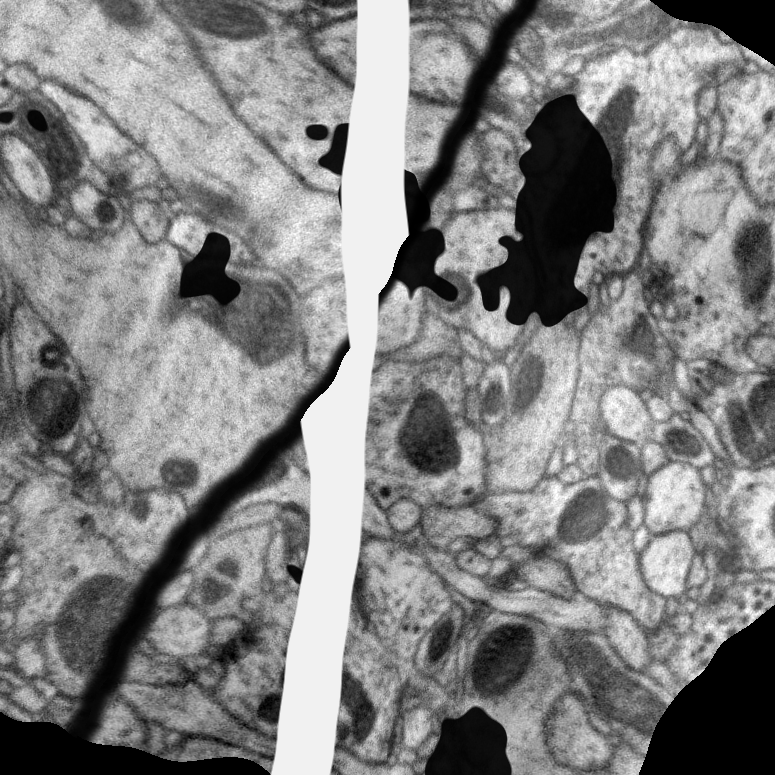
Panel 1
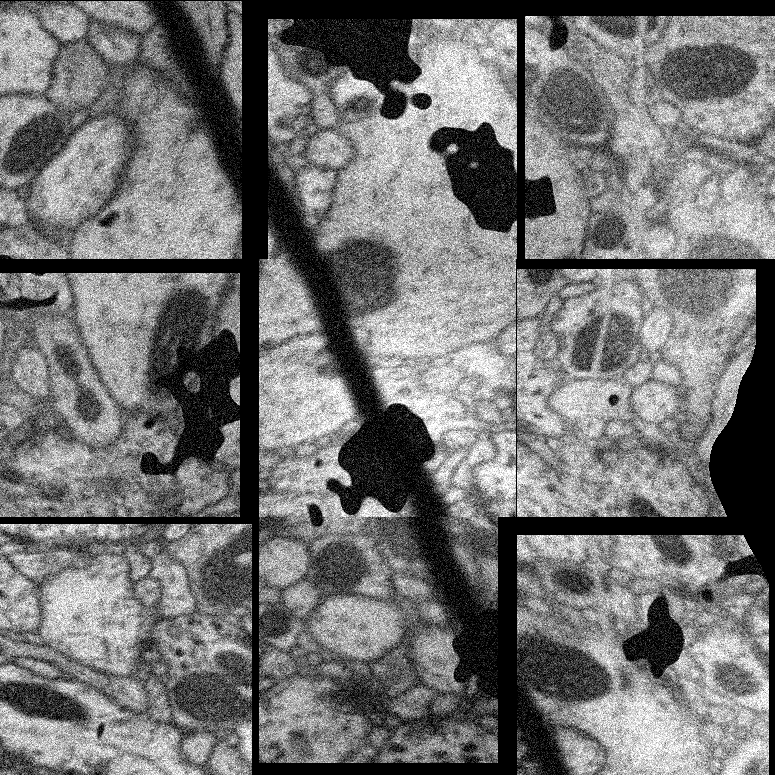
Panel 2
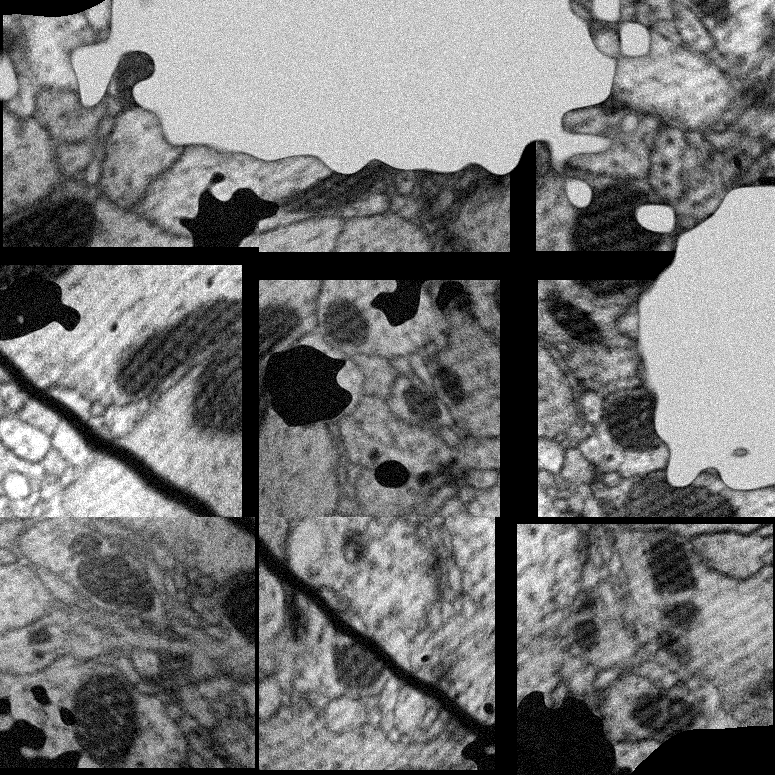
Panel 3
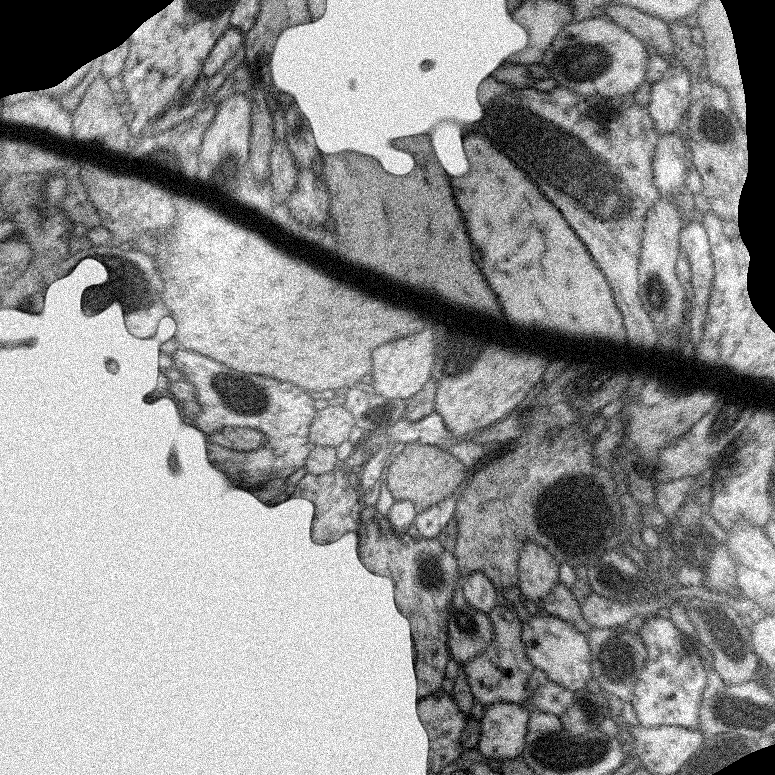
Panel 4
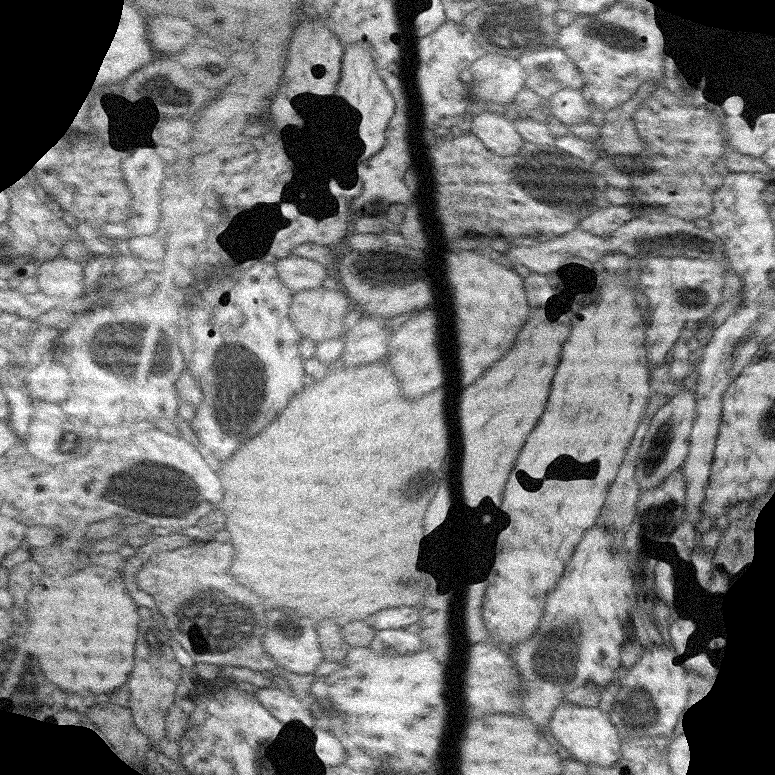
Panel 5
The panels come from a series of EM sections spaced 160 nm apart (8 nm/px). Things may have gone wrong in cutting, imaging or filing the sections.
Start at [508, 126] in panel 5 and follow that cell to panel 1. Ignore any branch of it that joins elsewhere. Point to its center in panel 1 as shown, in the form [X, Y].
[624, 413]

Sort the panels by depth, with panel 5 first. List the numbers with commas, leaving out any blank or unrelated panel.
5, 4, 3, 2, 1

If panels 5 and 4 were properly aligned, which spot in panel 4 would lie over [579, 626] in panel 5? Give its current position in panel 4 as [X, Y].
[545, 150]

